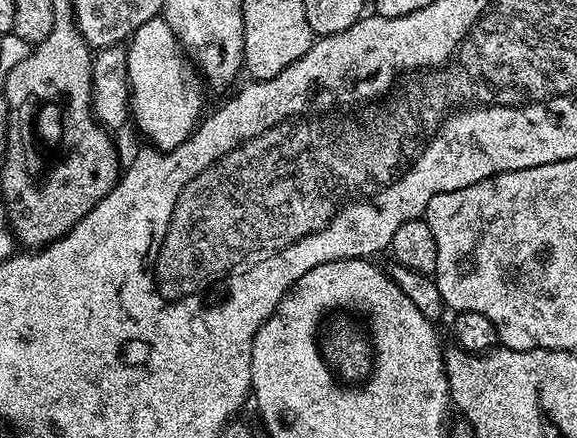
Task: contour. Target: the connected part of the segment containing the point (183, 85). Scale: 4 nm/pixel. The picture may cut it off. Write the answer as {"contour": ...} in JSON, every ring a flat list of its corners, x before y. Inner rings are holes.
{"contour":[[165,17,148,20,134,30,128,39,126,59,133,125,138,125,139,132,150,141,147,143,153,149,163,152,176,149,194,133,204,109,202,90,198,87,199,75,179,46,178,38]]}

